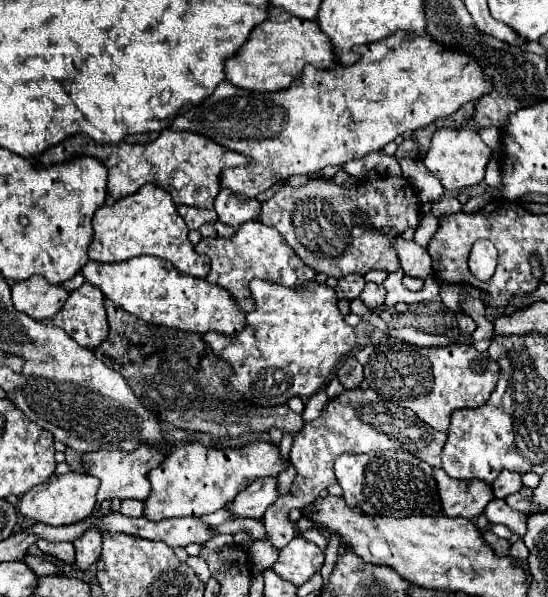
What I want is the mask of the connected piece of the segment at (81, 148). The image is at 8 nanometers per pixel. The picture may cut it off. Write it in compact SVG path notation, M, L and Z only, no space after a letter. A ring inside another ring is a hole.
M163 130L159 138L149 144L127 144L127 142L97 144L89 136L77 134L61 142L61 162L67 162L75 156L93 156L105 164L109 172L107 192L113 200L131 196L143 184L151 182L159 188L165 188L177 206L185 204L207 210L213 210L215 196L219 194L221 170L249 162L245 156L207 140L205 136L193 132L173 132L173 130Z

